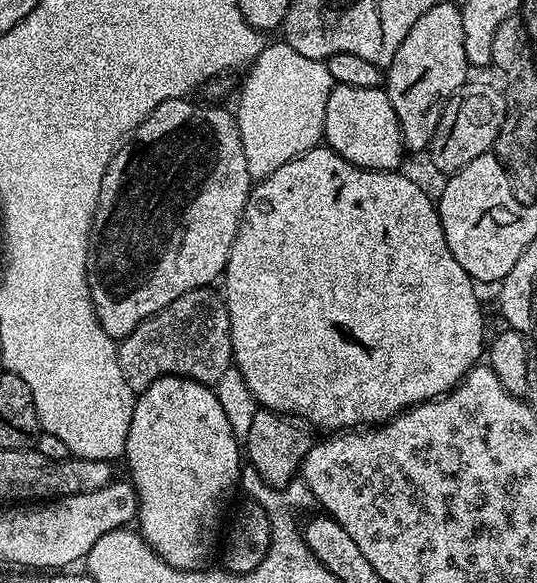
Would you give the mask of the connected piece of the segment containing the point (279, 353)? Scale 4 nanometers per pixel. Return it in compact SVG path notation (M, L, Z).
M319 145L313 147L310 151L304 152L303 155L297 155L292 161L280 165L280 169L276 169L276 173L272 173L266 179L257 180L251 186L246 208L242 210L242 222L238 225L238 232L226 262L226 270L224 272L226 291L224 290L224 298L228 317L230 318L230 336L232 337L232 349L234 350L233 366L236 368L236 371L238 367L239 373L242 374L239 375L241 382L246 383L248 389L252 389L256 401L265 410L278 411L281 415L293 415L294 418L305 421L311 428L317 429L319 432L321 432L320 430L326 431L322 433L338 433L343 429L362 429L367 425L384 423L387 419L392 419L395 415L400 415L403 411L407 411L408 408L415 407L417 403L427 403L429 399L436 399L447 395L476 366L479 360L481 360L478 359L481 355L483 358L484 344L487 342L488 335L482 332L486 327L486 323L482 320L482 307L478 304L477 293L474 292L474 287L476 288L475 280L471 279L470 274L460 265L460 261L456 261L456 257L452 257L452 249L448 249L448 241L444 237L444 229L440 225L440 217L438 216L435 200L433 198L429 199L408 176L402 174L398 171L369 171L363 167L357 167L348 161L344 161L344 157L340 157L335 151L330 150L329 147Z

